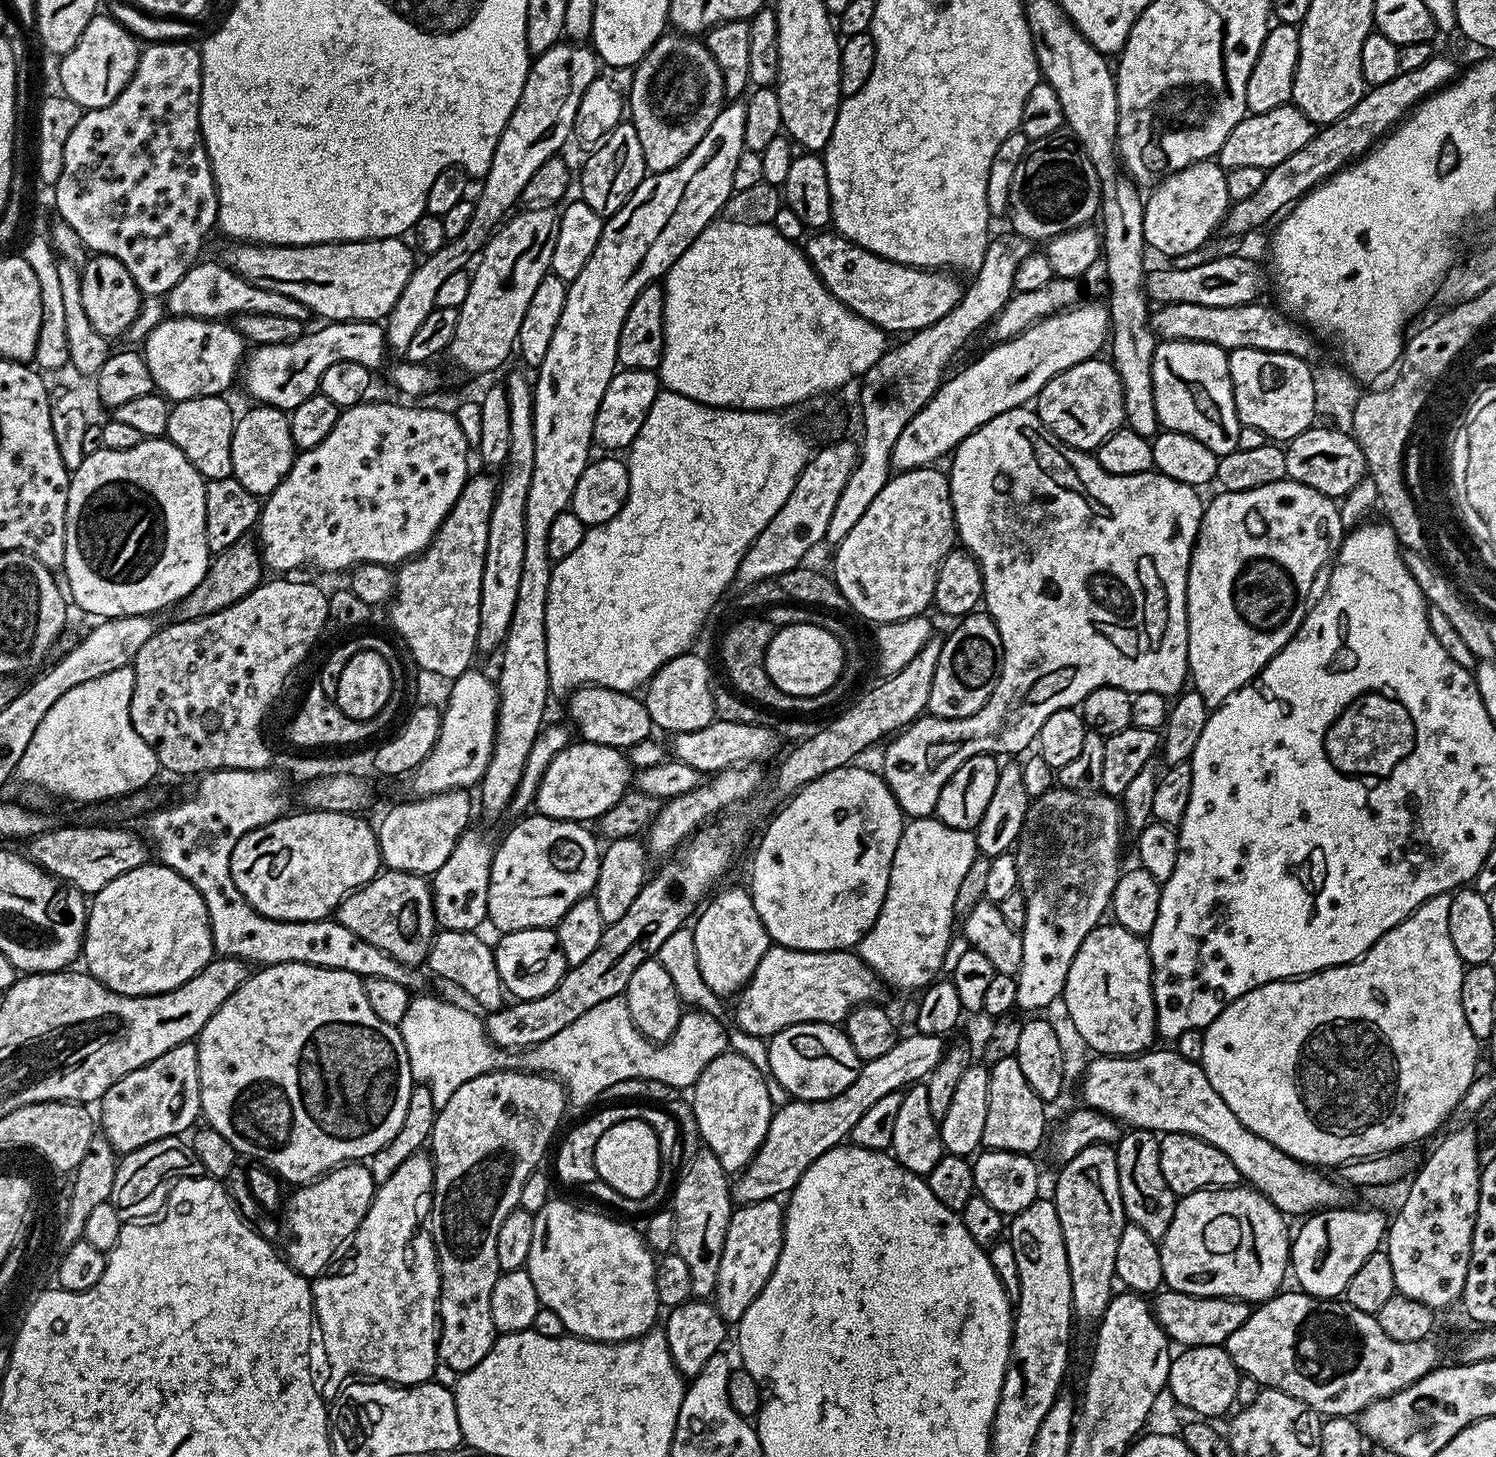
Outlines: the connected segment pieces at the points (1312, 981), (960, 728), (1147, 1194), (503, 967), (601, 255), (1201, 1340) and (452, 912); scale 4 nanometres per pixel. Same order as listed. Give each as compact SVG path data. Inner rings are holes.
M1448 894L1430 898L1418 911L1413 912L1411 916L1405 918L1398 926L1394 926L1382 938L1378 938L1376 945L1352 964L1343 964L1337 968L1327 968L1321 972L1313 972L1310 976L1302 976L1290 980L1275 980L1269 984L1258 986L1246 994L1242 994L1238 999L1233 1000L1231 1004L1224 1006L1222 1014L1218 1014L1218 1018L1214 1018L1214 1022L1209 1028L1203 1029L1204 1041L1202 1042L1202 1058L1199 1063L1203 1067L1206 1078L1210 1078L1210 1086L1214 1086L1214 1090L1218 1090L1218 1094L1222 1094L1222 1102L1226 1102L1226 1106L1230 1106L1230 1110L1234 1110L1234 1114L1238 1114L1238 1118L1251 1132L1266 1138L1270 1142L1274 1142L1274 1146L1278 1146L1278 1150L1282 1150L1287 1156L1293 1156L1294 1159L1300 1160L1304 1164L1313 1166L1333 1164L1333 1166L1339 1166L1348 1163L1350 1160L1361 1160L1363 1156L1378 1156L1382 1152L1407 1149L1409 1147L1407 1144L1412 1144L1415 1140L1426 1139L1443 1120L1447 1121L1451 1117L1454 1106L1458 1106L1462 1094L1468 1092L1468 1087L1471 1086L1472 1081L1477 1079L1478 1076L1478 1071L1476 1072L1476 1048L1478 1048L1478 1042L1474 1038L1474 1034L1470 1034L1470 1026L1466 1026L1466 1018L1462 1014L1462 978L1466 971L1466 965L1460 959L1458 950L1454 950L1454 942L1450 942L1448 915L1450 914L1451 901L1452 897Z
M1028 406L1011 408L1008 412L998 414L998 418L990 418L986 426L974 430L974 434L970 434L954 449L951 460L952 469L947 469L946 475L956 519L956 534L959 543L976 559L980 567L984 579L982 604L992 617L994 626L998 626L1004 658L993 693L977 713L961 720L941 720L924 714L913 720L895 738L887 741L889 744L884 752L882 775L890 786L900 811L908 818L931 817L935 813L938 794L942 786L946 786L948 779L956 773L958 766L962 766L970 758L985 754L1012 758L1015 757L1012 756L1015 752L1027 753L1027 748L1033 747L1037 734L1042 730L1042 722L1046 722L1046 718L1050 718L1054 710L1076 708L1084 703L1090 693L1102 686L1114 686L1130 693L1154 690L1154 694L1172 698L1185 687L1183 684L1189 679L1188 567L1192 561L1192 546L1200 533L1200 523L1206 507L1205 501L1200 501L1200 496L1196 493L1199 491L1193 485L1174 482L1174 478L1166 478L1155 470L1133 476L1111 476L1102 470L1095 455L1062 443Z
M1132 1128L1121 1135L1115 1149L1118 1182L1122 1190L1122 1206L1127 1223L1138 1226L1138 1230L1150 1234L1152 1240L1159 1242L1163 1240L1166 1230L1170 1230L1178 1197L1170 1190L1170 1186L1166 1186L1166 1178L1162 1178L1157 1133L1147 1132L1144 1128Z
M527 928L517 932L506 932L499 939L500 941L495 941L494 951L498 962L498 974L504 983L504 991L509 997L516 1000L542 998L546 994L550 994L550 990L554 990L554 986L558 986L558 982L565 974L566 965L560 943L552 928Z
M740 102L725 103L724 108L718 114L718 118L714 118L714 126L710 126L710 130L706 130L706 134L702 134L702 142L698 142L698 146L694 146L694 150L690 150L690 154L686 154L686 158L682 158L682 162L678 162L678 166L674 166L665 172L653 172L645 175L644 180L638 186L638 190L634 190L634 194L630 194L628 201L614 215L605 219L602 238L598 238L598 246L594 246L594 254L590 254L590 262L586 262L586 266L582 266L582 274L578 274L578 278L574 278L568 284L566 306L562 306L562 318L558 318L554 338L550 338L550 347L546 349L546 358L542 358L539 368L535 369L534 391L532 393L534 398L534 478L530 478L530 494L526 494L526 554L522 554L522 579L518 581L518 602L514 602L514 618L510 618L510 630L506 634L503 645L498 652L498 657L500 656L500 680L498 679L498 703L496 705L496 741L492 747L492 757L486 766L484 777L481 778L478 785L478 791L480 791L480 800L478 796L479 807L481 804L492 816L500 816L504 811L506 813L509 811L512 796L516 793L518 782L522 778L524 767L530 758L530 750L546 724L544 711L548 708L548 692L550 693L548 659L546 658L546 602L548 601L550 578L552 577L554 563L548 557L550 525L554 523L554 518L558 518L558 514L569 511L574 486L578 486L578 478L582 478L582 470L586 470L586 466L590 463L590 457L593 455L591 452L592 448L594 449L592 439L594 418L598 406L602 402L602 394L606 394L606 386L610 386L610 378L618 371L616 351L618 350L618 334L622 334L622 322L626 322L626 314L630 310L630 306L634 306L634 298L638 298L638 294L642 294L645 286L657 283L670 270L670 266L674 261L688 249L690 242L694 242L694 238L698 238L698 234L703 228L708 227L713 220L721 215L724 205L733 196L734 169L737 166L738 158L742 158L742 154L746 151L744 147L745 134L746 110L744 104Z
M1160 1290L1154 1296L1154 1311L1160 1329L1173 1345L1184 1348L1227 1345L1230 1334L1246 1322L1250 1311L1243 1300L1229 1300L1226 1296L1191 1296L1171 1290ZM1156 1299L1156 1300L1155 1300Z
M476 826L469 827L467 832L462 833L460 837L458 838L458 842L454 846L454 850L450 854L450 858L446 858L446 862L442 862L442 866L439 868L438 871L433 872L431 877L430 877L430 883L432 885L432 905L434 906L434 914L436 915L436 923L439 925L441 929L449 928L450 930L462 930L463 932L475 932L477 929L479 929L481 926L479 925L480 923L485 923L485 921L488 920L488 891L490 890L490 870L492 869L492 853L494 851L494 844L493 841L488 841L488 836L484 832L479 832L478 829L476 829Z

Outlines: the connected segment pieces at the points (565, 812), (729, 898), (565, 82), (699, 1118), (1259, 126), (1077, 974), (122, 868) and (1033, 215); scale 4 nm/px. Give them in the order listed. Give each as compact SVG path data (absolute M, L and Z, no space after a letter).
M569 743L568 747L553 758L550 766L546 766L534 801L535 811L539 815L555 820L596 822L629 791L634 772L633 769L628 769L628 760L624 757L627 755L621 749L579 743Z
M728 888L719 892L703 905L702 911L695 917L692 932L703 981L713 994L727 998L735 997L748 985L770 941L766 926L762 926L762 918L758 918L758 910L754 910L751 891Z
M580 42L558 43L531 61L528 77L522 86L522 98L518 106L514 106L510 122L506 122L506 130L502 130L498 146L494 146L494 158L490 158L490 170L482 178L481 184L484 185L480 188L480 197L475 197L474 214L470 214L466 230L462 230L458 238L444 244L442 250L427 253L423 257L424 261L421 264L419 261L413 267L410 282L406 282L406 290L402 290L401 297L394 304L394 310L390 310L386 318L388 347L393 353L407 353L418 326L422 326L426 314L430 314L436 307L442 282L446 282L450 274L465 271L470 261L479 257L493 232L517 207L515 204L521 203L526 182L530 182L538 166L557 155L561 151L559 148L568 139L573 139L579 103L586 88L598 77L596 64L598 65L598 57L595 51Z
M729 1050L714 1058L714 1062L710 1062L710 1066L698 1074L690 1089L690 1103L703 1147L716 1155L724 1171L729 1174L744 1171L744 1167L762 1146L772 1121L774 1103L768 1093L769 1081L762 1068L761 1072L750 1057Z
M1291 102L1274 110L1253 112L1245 115L1244 120L1238 122L1234 130L1230 130L1230 138L1226 138L1226 142L1222 142L1220 147L1218 163L1225 170L1238 166L1258 166L1267 170L1290 158L1290 154L1302 150L1302 146L1310 142L1317 130L1317 125L1313 124L1310 118L1306 118L1306 114L1302 114L1302 110L1298 110Z
M1115 922L1101 923L1078 946L1078 954L1074 954L1074 962L1070 962L1070 970L1066 974L1066 986L1062 997L1062 1005L1068 1011L1068 1016L1072 1019L1072 1024L1076 1027L1076 1032L1096 1051L1096 1054L1105 1056L1135 1056L1139 1053L1149 1051L1153 1047L1152 1039L1157 1039L1156 1030L1156 1007L1152 997L1152 960L1148 957L1148 945L1139 936L1135 936L1130 930L1126 930L1122 925Z
M128 826L71 827L52 829L29 839L26 855L51 876L65 880L80 892L95 894L102 890L102 886L106 886L106 882L114 882L118 874L126 874L126 870L134 870L149 863L150 852L146 847L145 837L141 833L139 836L138 833L131 832Z
M1057 134L1035 141L1029 147L1024 161L1014 170L1014 182L1010 182L1006 216L1012 219L1011 231L1015 235L1033 242L1047 242L1072 228L1091 225L1099 210L1098 174L1075 139Z

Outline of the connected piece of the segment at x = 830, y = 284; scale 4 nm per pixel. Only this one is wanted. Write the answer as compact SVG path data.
M835 230L813 231L803 241L802 251L818 278L826 286L826 290L830 290L830 294L834 294L834 298L838 298L838 302L842 302L842 306L849 308L855 316L866 318L866 322L878 326L885 334L911 334L928 328L934 322L938 322L938 318L946 318L946 314L950 314L950 310L954 310L954 306L958 306L964 297L965 285L960 284L959 275L948 270L925 270L909 264L899 264L858 246L853 240L847 240Z

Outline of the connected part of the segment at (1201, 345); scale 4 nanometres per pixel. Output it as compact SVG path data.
M1161 339L1154 350L1152 359L1152 385L1154 406L1160 419L1160 428L1170 432L1181 432L1206 446L1217 458L1230 454L1239 446L1242 425L1236 407L1230 382L1228 352L1206 342Z

